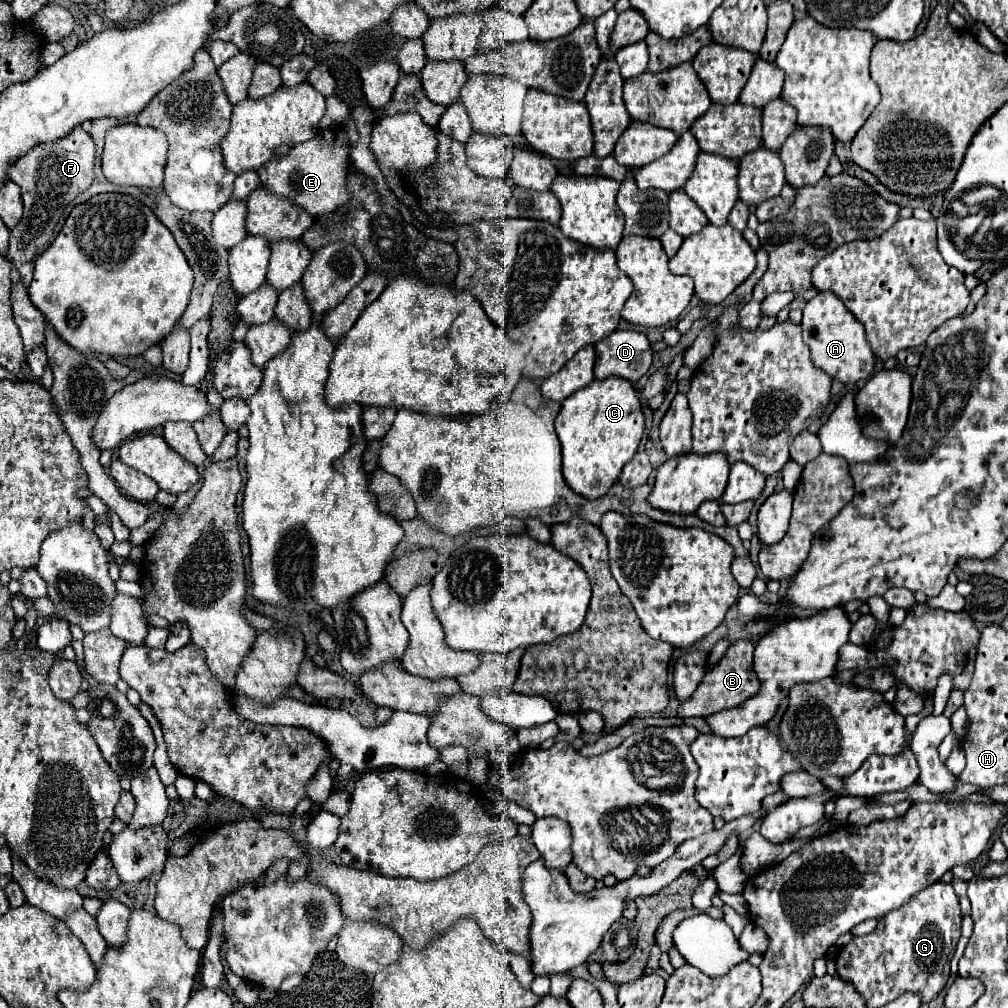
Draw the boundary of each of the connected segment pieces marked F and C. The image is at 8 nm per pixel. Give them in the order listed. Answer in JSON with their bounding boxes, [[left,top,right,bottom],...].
[[7,127,93,287],[555,377,645,499]]

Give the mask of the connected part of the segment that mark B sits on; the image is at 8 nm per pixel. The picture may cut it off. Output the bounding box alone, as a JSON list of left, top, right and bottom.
[677,639,761,717]

